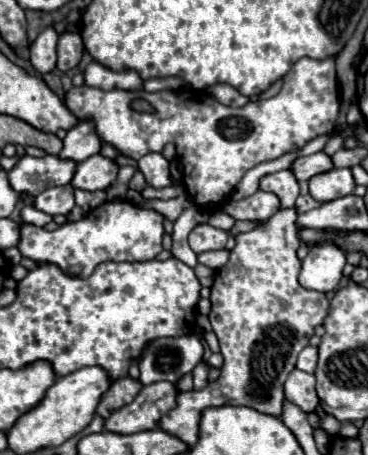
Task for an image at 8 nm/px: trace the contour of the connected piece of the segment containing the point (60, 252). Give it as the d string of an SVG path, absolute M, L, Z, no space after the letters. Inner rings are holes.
M105 202L97 208L97 218L93 218L93 212L89 212L79 222L67 222L53 232L33 224L23 224L21 242L17 244L17 248L25 258L55 264L69 276L77 276L79 272L79 278L89 278L93 270L107 260L113 262L155 260L157 254L163 250L161 240L163 240L163 216L159 212L139 208L131 202Z

